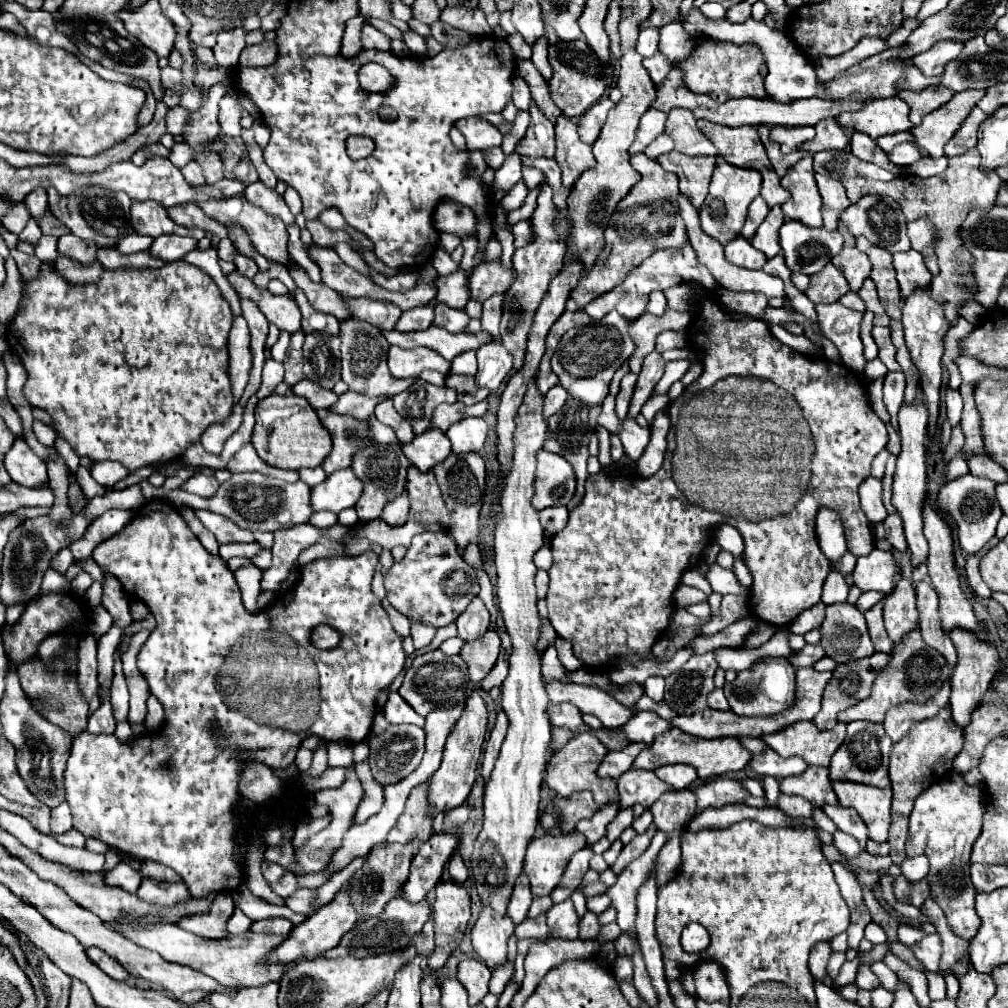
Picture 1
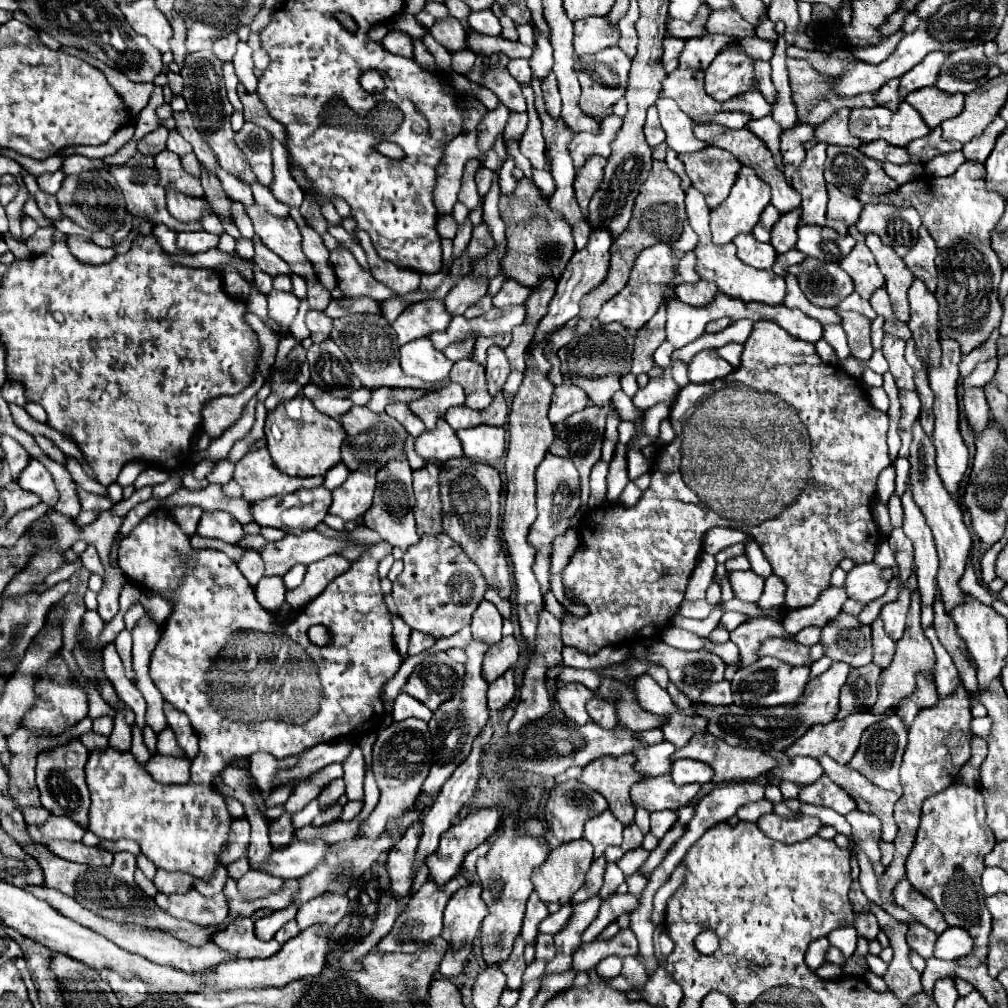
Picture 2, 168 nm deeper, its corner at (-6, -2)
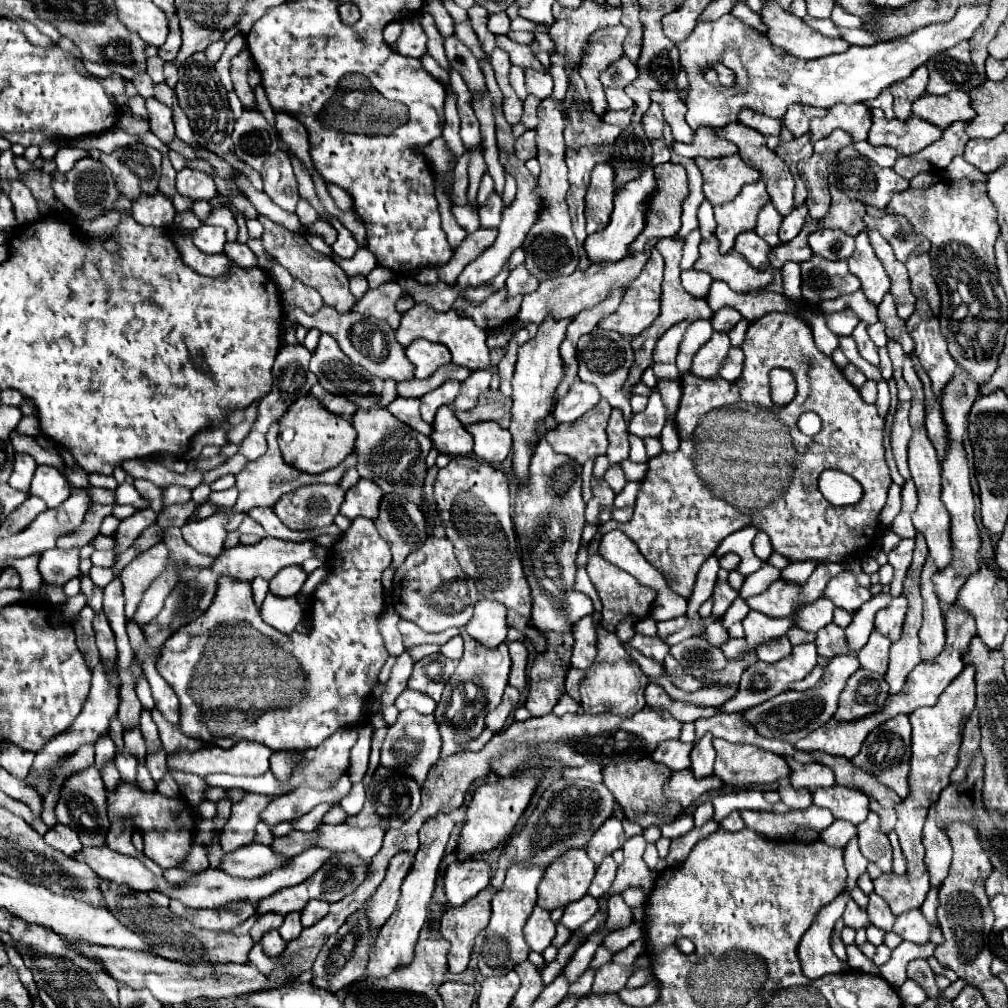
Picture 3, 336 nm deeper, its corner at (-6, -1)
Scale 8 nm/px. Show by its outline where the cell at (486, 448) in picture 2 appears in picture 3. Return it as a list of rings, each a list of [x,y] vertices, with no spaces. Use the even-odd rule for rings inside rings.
[[[480,421],[466,427],[474,437],[474,455],[494,465],[502,463],[512,451],[512,439],[506,429],[494,421]]]

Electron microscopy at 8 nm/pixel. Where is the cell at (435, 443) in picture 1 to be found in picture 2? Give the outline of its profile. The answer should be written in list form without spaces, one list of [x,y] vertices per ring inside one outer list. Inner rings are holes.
[[[440,418],[436,422],[434,430],[426,430],[424,434],[420,434],[416,438],[416,454],[428,462],[448,462],[452,458],[460,458],[462,456],[462,446],[460,440],[456,436],[456,432],[452,432],[452,428],[448,428],[448,422],[444,418]]]

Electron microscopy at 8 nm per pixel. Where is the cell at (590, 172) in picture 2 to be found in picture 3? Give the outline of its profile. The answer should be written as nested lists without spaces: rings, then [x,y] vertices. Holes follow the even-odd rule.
[[[600,163],[592,171],[592,181],[588,187],[586,195],[586,219],[588,219],[588,235],[602,231],[612,213],[612,199],[614,199],[614,171],[606,165]]]

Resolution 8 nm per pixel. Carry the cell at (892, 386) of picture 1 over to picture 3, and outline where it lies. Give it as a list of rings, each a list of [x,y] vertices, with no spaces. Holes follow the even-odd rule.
[[[900,403],[896,413],[894,413],[894,423],[892,423],[892,431],[890,431],[890,439],[892,439],[892,451],[894,451],[894,459],[898,465],[900,475],[908,481],[910,479],[910,469],[908,469],[908,461],[906,461],[906,449],[908,449],[908,439],[912,435],[910,423],[908,423],[908,411],[910,411],[910,403]]]

